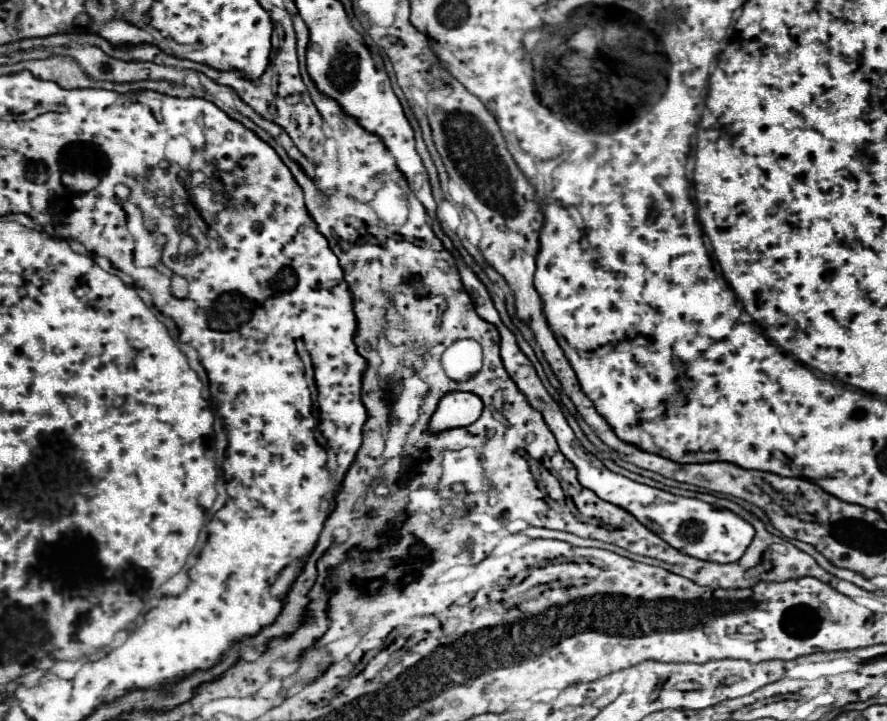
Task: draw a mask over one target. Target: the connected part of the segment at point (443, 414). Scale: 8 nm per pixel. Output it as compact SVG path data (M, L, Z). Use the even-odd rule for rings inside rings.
M470 391L444 393L438 401L434 415L430 417L428 431L442 433L446 429L472 425L480 417L483 407L481 399Z

